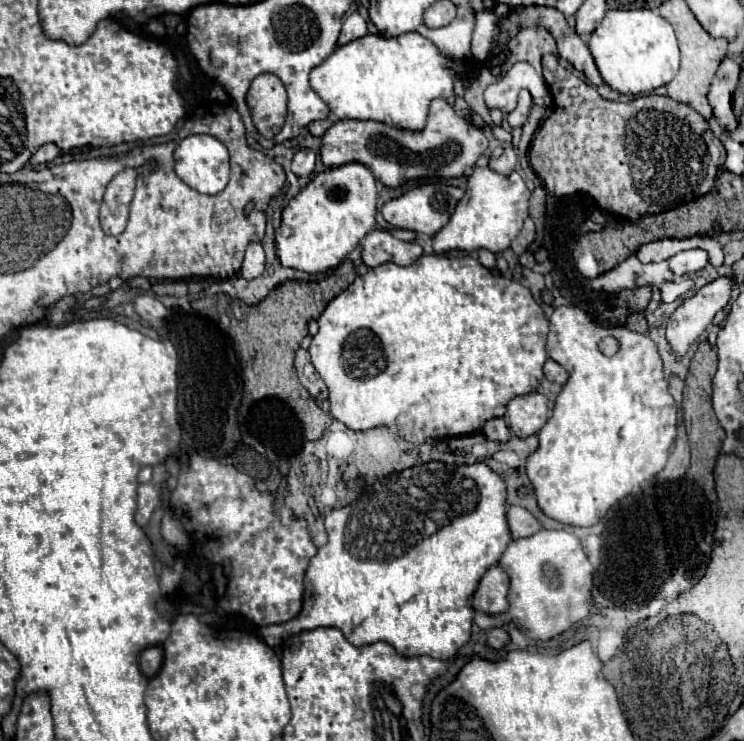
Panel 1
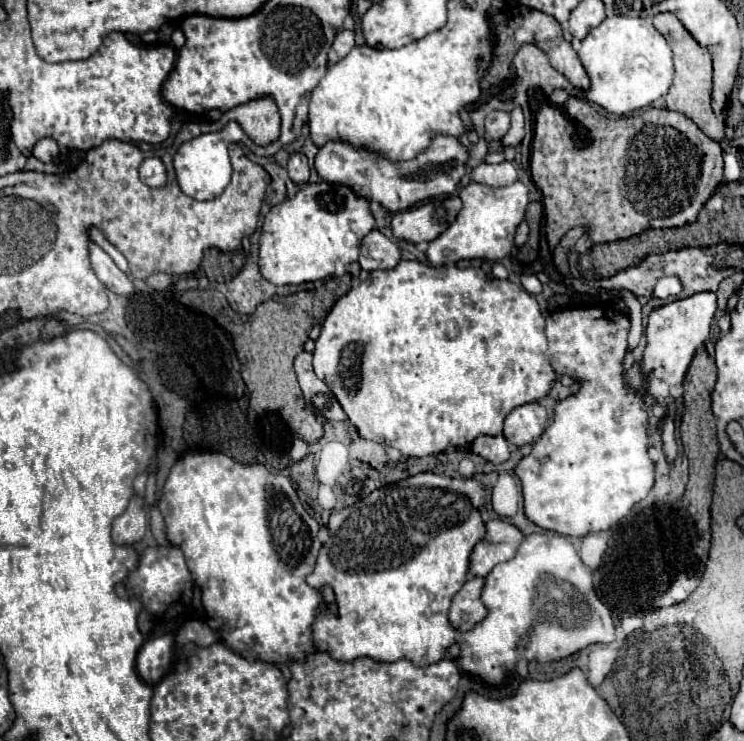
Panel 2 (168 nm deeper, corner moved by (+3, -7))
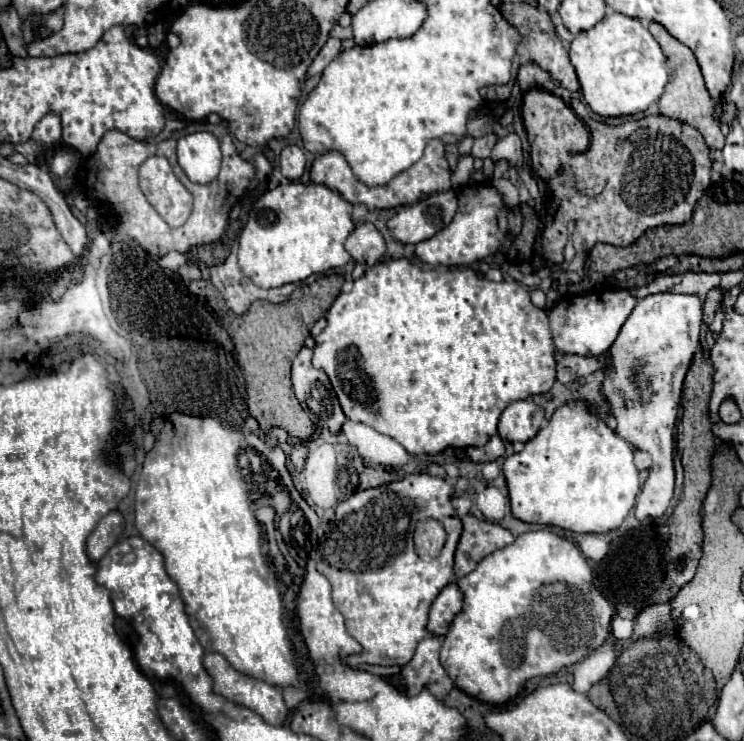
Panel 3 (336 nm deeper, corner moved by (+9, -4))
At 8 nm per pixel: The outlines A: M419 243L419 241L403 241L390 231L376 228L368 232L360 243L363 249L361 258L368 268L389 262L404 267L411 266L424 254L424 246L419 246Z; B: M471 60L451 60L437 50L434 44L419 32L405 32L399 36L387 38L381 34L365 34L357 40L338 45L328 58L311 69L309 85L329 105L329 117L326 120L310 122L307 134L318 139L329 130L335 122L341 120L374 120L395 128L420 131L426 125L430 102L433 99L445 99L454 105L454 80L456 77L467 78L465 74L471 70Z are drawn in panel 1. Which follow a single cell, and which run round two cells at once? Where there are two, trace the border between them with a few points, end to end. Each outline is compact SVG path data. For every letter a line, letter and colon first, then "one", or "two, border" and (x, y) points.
A: one
B: one

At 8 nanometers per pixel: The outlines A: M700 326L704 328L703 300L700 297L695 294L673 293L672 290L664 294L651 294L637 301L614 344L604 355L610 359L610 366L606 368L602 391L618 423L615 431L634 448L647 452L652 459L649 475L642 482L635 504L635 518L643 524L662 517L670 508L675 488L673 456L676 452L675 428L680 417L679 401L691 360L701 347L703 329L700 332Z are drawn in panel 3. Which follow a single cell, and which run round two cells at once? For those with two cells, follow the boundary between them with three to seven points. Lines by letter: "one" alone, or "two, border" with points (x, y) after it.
A: one

